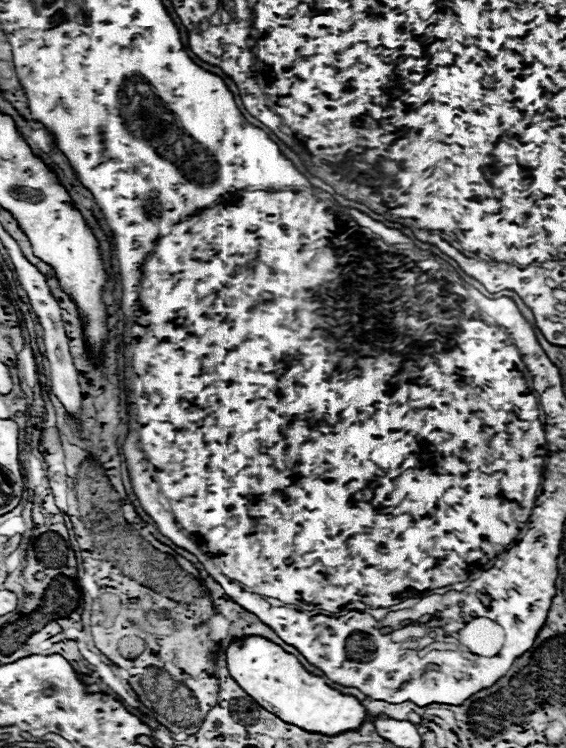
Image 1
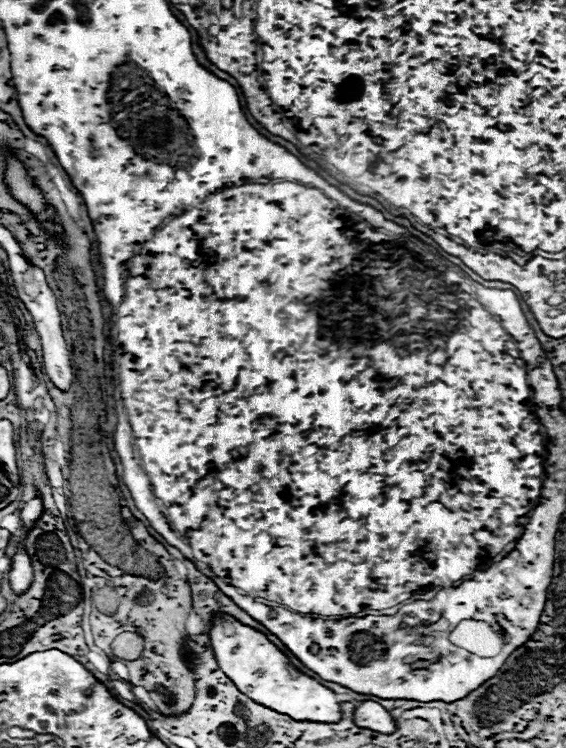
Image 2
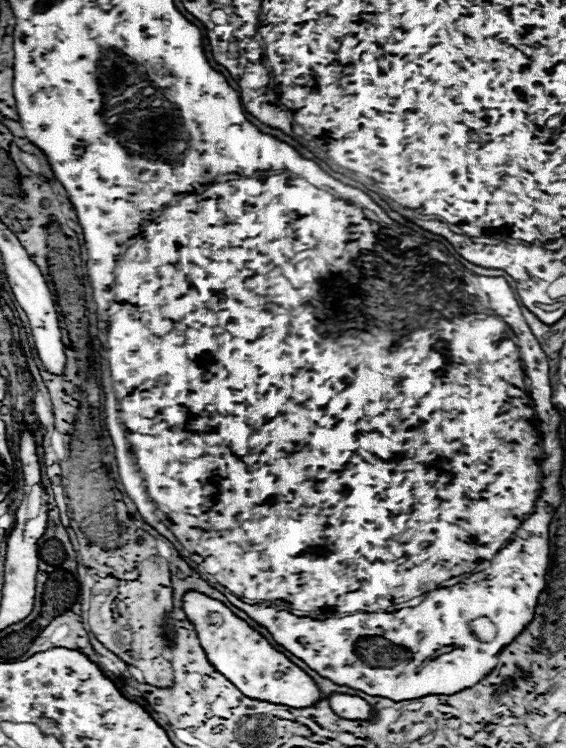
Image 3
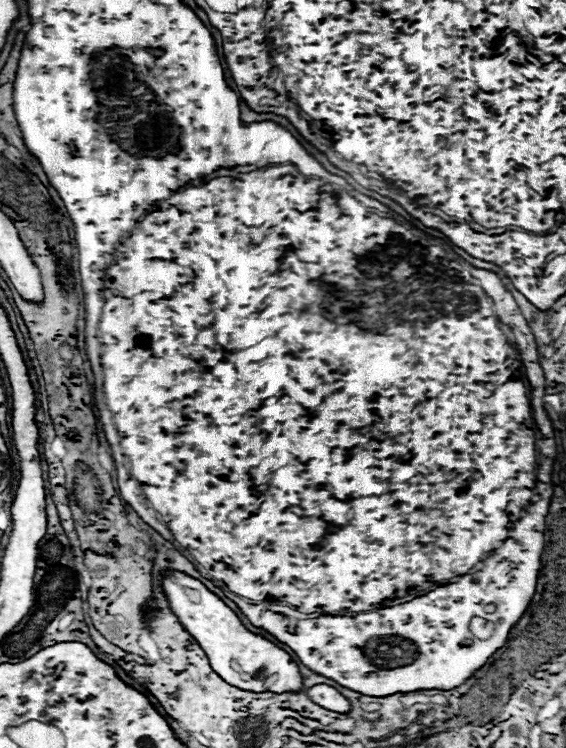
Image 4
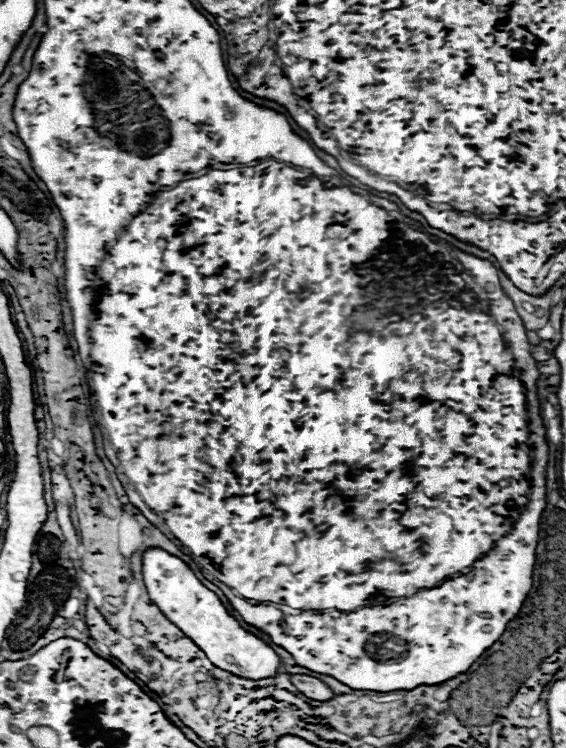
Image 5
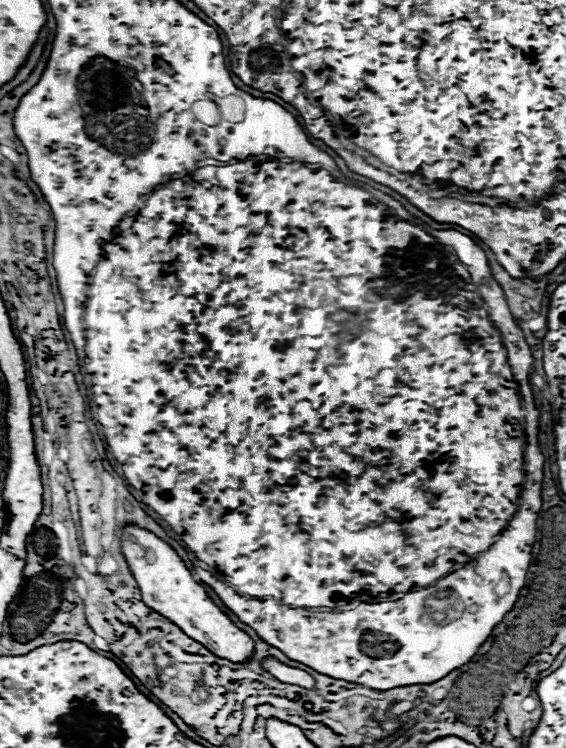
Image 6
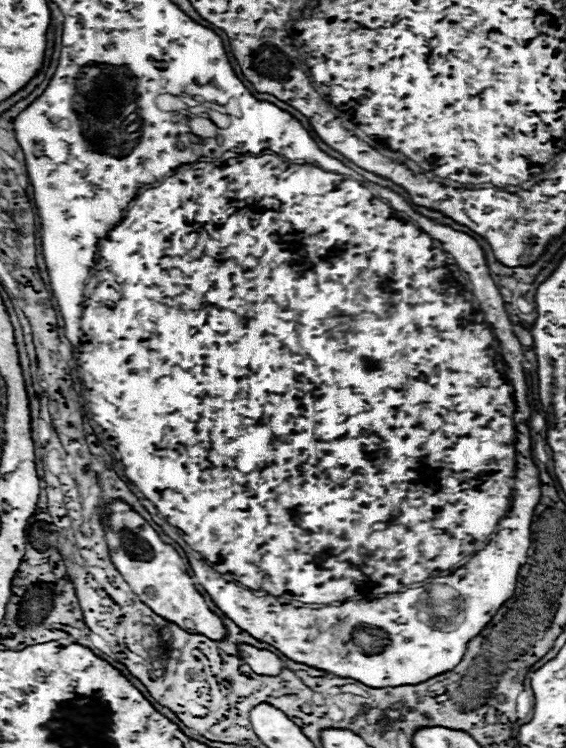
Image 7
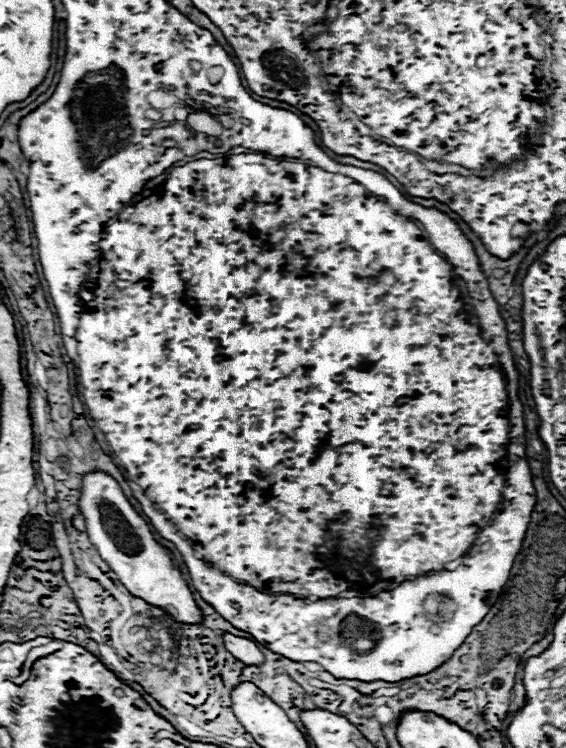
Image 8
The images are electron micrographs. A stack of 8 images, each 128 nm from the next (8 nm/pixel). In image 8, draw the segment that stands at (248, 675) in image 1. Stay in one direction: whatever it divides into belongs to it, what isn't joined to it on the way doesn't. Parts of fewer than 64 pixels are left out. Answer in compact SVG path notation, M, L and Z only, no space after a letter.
M94 472L84 478L80 510L86 518L90 542L96 546L102 560L112 568L112 572L128 588L130 594L142 598L156 608L162 608L176 622L200 624L204 620L202 610L192 596L192 590L188 588L188 582L174 566L172 552L156 542L148 522L132 508L112 476L104 472Z

